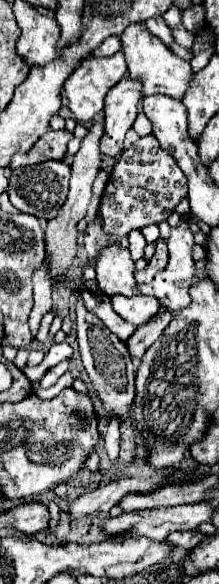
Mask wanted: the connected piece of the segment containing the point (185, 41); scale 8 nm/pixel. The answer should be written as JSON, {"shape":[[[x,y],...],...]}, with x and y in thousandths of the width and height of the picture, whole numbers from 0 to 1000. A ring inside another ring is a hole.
{"shape":[[[790,46],[781,57],[790,57],[799,74],[817,74],[817,77],[836,77],[836,80],[872,80],[872,77],[881,77],[881,63],[890,63],[890,60],[863,57],[854,50],[836,50],[836,46]]]}

